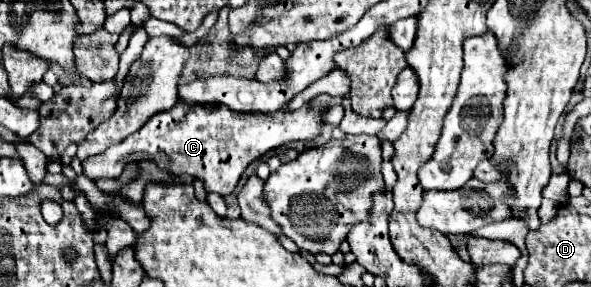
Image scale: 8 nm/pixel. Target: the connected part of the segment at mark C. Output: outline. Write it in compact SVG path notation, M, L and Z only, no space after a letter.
M177 102L169 112L153 116L141 130L125 138L121 144L109 146L103 154L83 160L83 174L87 178L117 179L123 173L125 164L133 160L155 160L159 168L171 170L175 174L191 174L203 180L207 192L217 192L229 196L245 168L287 142L293 140L315 140L321 134L323 114L329 104L305 102L301 108L291 110L283 104L277 112L233 112L225 104L201 104L201 114L193 114L191 106Z

